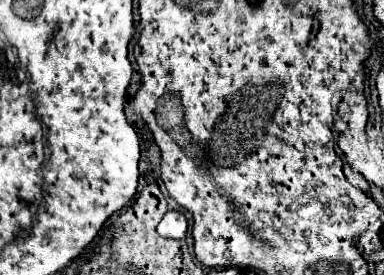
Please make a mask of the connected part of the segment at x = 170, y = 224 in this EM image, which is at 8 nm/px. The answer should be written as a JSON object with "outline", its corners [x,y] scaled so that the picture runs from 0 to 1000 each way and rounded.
{"outline":[[[438,764],[432,785],[417,800],[411,815],[411,851],[427,865],[453,865],[453,873],[474,873],[484,858],[484,785],[474,771],[458,764]]]}

